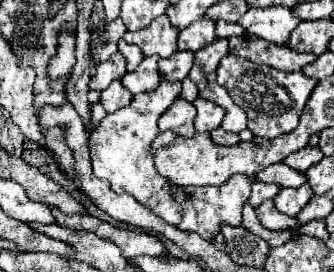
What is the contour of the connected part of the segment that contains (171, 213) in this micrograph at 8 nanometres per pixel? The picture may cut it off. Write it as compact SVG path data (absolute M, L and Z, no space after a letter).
M161 78L159 86L149 94L137 94L131 106L107 114L99 128L89 134L89 154L93 160L93 174L101 180L109 180L113 192L127 192L137 202L151 208L169 224L181 222L181 204L171 198L171 186L167 178L157 174L153 166L151 142L157 138L159 116L173 104L181 92L181 82L169 82Z

